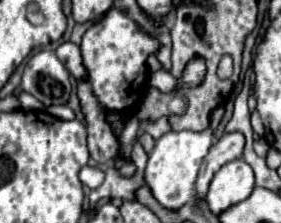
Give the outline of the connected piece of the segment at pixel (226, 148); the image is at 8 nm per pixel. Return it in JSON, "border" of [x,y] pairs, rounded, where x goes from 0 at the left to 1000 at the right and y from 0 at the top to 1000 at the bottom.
{"border":[[[854,592],[797,601],[740,682],[740,700],[719,726],[705,807],[698,807],[698,879],[726,888],[740,870],[740,825],[754,816],[762,780],[804,735],[840,709],[861,709],[861,664],[868,664],[868,610]]]}

